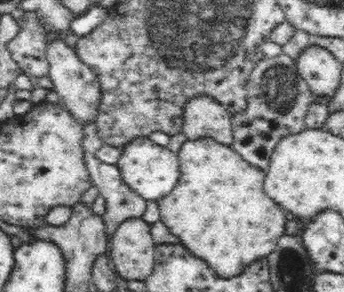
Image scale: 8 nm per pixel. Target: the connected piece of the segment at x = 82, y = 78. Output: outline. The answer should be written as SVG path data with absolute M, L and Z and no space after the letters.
M57 38L50 42L46 51L49 61L48 75L53 83L51 90L57 92L59 102L65 105L69 113L79 122L95 122L100 96L102 95L95 73L79 58L75 48L67 45L63 39Z

